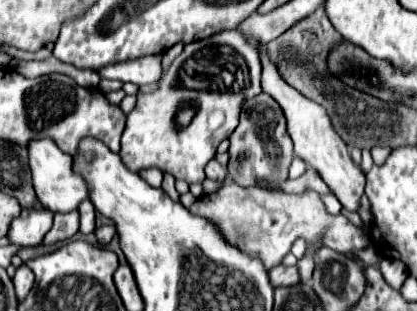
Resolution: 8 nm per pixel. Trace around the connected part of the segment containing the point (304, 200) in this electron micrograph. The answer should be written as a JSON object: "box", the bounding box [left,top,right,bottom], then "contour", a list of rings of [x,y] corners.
{"box":[189,181,367,269],"contour":[[[229,181],[219,191],[199,197],[189,211],[193,215],[201,215],[217,223],[233,245],[237,245],[249,255],[255,253],[267,269],[279,265],[281,259],[291,251],[293,241],[299,237],[311,241],[313,237],[325,235],[325,247],[331,247],[339,253],[349,253],[353,249],[367,247],[365,237],[361,237],[361,231],[351,225],[343,215],[329,215],[319,195],[311,189],[307,189],[303,195],[287,195],[261,187],[241,187]]]}

